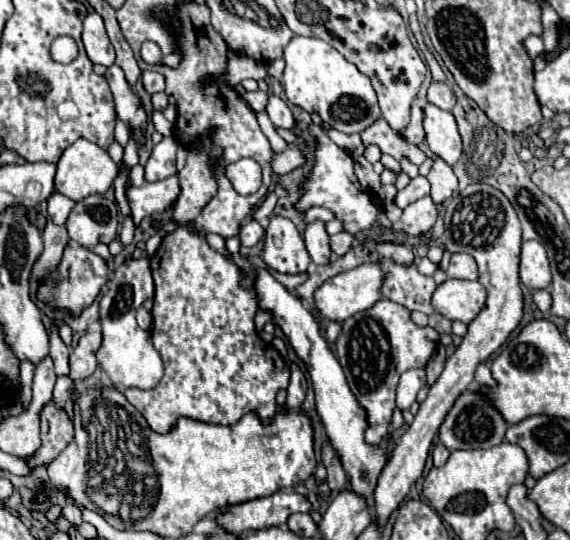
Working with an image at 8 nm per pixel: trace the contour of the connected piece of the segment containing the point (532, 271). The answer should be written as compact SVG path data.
M528 240L522 244L522 260L520 260L520 280L530 290L548 288L552 282L550 264L546 250L540 242Z

